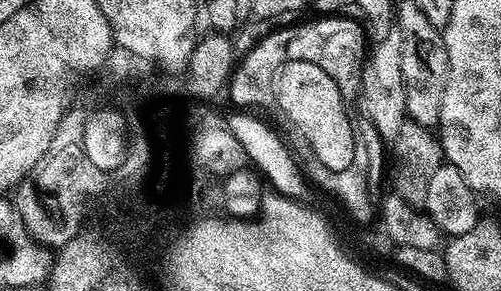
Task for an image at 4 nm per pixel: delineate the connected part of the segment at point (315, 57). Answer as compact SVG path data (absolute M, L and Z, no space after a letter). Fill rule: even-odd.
M317 16L314 17L314 22L294 25L291 41L287 44L287 59L307 60L307 64L323 68L323 72L335 80L339 96L343 96L345 103L353 104L363 94L363 86L357 82L357 77L363 74L367 66L367 31L356 17L343 17L345 16Z

